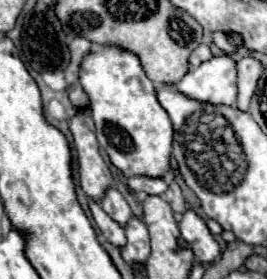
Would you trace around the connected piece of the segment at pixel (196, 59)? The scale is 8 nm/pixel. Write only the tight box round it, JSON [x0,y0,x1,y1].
[190,44,212,68]

